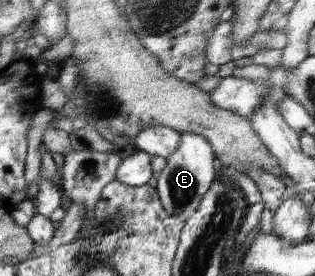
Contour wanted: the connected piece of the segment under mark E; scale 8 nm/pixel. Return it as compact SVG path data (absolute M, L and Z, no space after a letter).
M180 132L180 143L176 151L167 157L167 164L160 172L155 187L160 194L161 204L168 213L172 213L174 217L188 219L198 209L202 197L216 179L214 159L213 147L206 138L198 134Z

